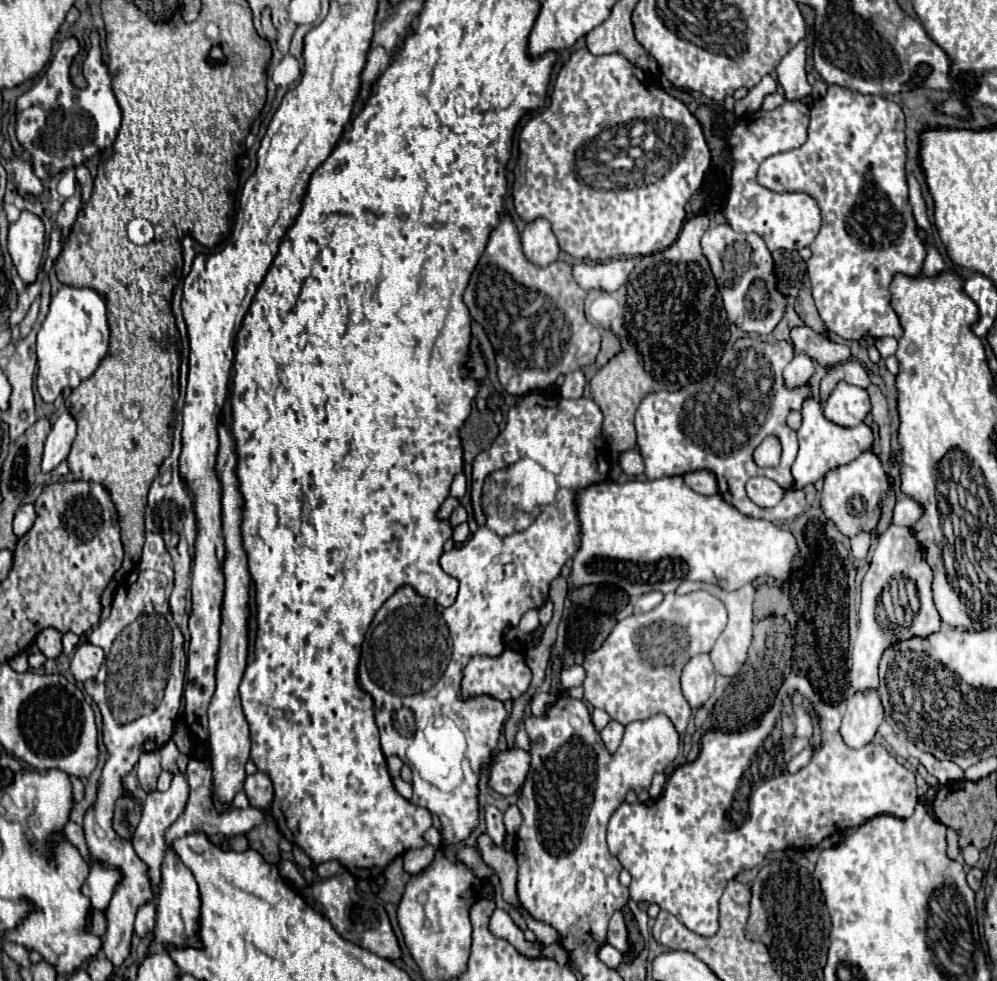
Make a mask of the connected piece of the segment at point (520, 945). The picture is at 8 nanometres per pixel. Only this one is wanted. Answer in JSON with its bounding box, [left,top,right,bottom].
[489,909,541,957]

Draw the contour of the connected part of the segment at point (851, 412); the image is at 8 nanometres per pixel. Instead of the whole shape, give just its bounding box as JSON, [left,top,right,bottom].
[823,381,871,427]

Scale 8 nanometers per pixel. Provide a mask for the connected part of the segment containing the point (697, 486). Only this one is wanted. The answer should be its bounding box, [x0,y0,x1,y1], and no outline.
[685,471,717,495]

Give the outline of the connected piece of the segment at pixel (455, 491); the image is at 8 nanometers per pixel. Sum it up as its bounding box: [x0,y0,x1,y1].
[451,473,467,499]

